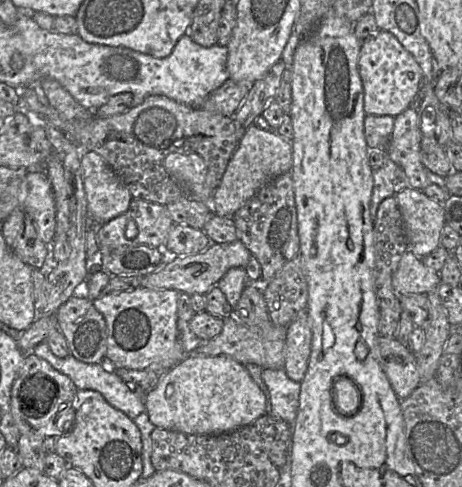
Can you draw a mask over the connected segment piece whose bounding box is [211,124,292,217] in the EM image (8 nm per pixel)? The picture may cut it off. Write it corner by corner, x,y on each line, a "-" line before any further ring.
255,124
249,126
236,147
219,186
211,198
211,210
221,217
231,217
262,186
292,168
291,143
276,131
264,131

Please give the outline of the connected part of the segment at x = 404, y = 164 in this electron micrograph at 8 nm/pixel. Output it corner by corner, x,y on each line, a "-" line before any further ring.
409,107
394,117
386,158
404,171
409,187
423,190
430,184
427,180
426,168
421,162
418,115
414,107

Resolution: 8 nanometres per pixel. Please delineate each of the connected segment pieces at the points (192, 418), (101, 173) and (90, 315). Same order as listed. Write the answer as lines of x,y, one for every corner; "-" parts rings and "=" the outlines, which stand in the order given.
185,356
165,373
156,387
145,395
144,401
145,412
155,428
186,435
228,434
267,414
267,396
253,381
246,367
229,356
=
83,152
81,167
88,211
96,225
128,210
133,199
130,191
100,155
=
84,294
72,296
55,313
70,355
79,361
99,364
107,351
107,326
92,300

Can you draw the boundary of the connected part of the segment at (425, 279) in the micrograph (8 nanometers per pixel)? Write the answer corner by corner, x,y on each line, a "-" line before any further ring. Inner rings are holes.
410,250
402,256
392,277
392,286
397,296
425,294
437,290
441,279
439,273
426,267
422,258

